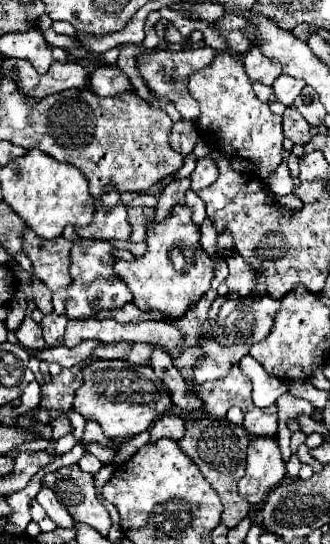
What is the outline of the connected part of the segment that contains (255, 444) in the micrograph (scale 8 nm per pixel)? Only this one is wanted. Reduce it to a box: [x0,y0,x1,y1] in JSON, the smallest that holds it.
[238,437,286,505]

